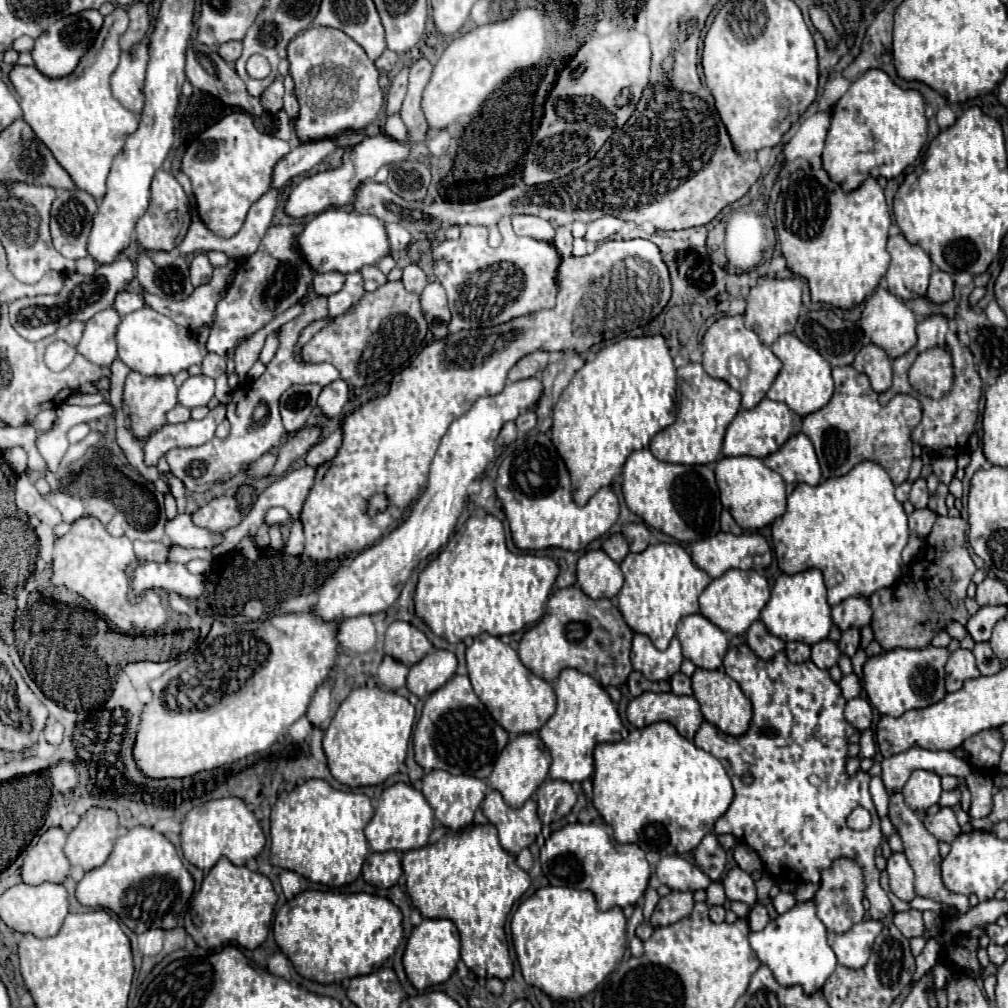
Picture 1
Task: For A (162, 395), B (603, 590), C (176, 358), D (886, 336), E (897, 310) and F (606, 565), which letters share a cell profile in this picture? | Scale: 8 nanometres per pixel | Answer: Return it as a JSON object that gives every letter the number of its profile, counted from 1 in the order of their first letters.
{"A":1,"B":2,"C":3,"D":4,"E":4,"F":2}

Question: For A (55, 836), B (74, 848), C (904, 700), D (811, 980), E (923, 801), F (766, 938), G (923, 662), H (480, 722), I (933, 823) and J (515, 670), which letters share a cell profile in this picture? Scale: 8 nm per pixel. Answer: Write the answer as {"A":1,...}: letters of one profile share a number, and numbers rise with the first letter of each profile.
{"A":1,"B":2,"C":3,"D":4,"E":5,"F":4,"G":3,"H":6,"I":7,"J":8}

